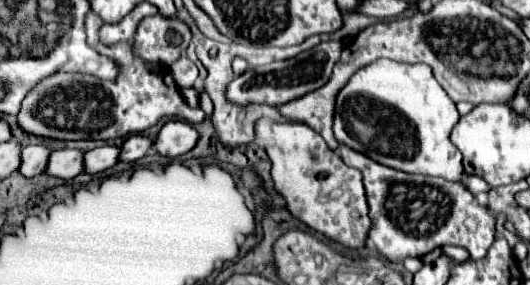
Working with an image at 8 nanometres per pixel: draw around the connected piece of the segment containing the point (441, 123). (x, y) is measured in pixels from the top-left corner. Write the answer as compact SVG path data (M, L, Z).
M380 58L360 68L338 92L332 130L338 142L362 150L362 154L368 152L370 158L384 166L408 174L428 174L464 182L476 196L488 192L490 186L482 182L482 178L470 178L462 168L462 154L450 142L450 132L458 120L456 104L436 82L430 66Z

